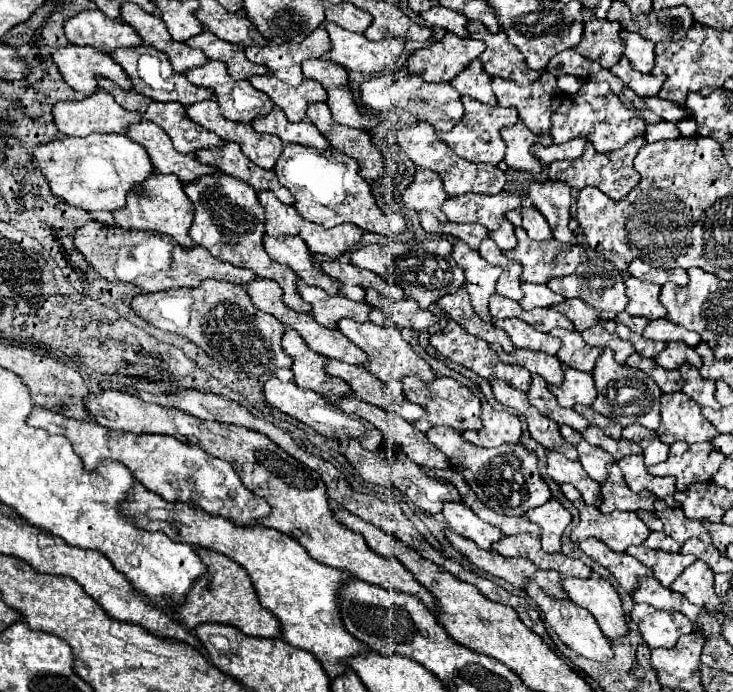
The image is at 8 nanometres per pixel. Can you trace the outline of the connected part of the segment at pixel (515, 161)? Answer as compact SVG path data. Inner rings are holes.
M521 121L513 127L503 127L501 129L501 137L507 145L507 153L505 153L505 163L511 169L517 171L525 171L533 177L539 177L543 173L543 165L531 155L529 147L533 143L543 143L543 145L551 145L553 139L547 135L535 135L531 133Z

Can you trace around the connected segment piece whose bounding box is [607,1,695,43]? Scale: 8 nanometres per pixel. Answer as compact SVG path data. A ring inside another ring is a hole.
M613 1L607 19L619 21L627 31L635 31L653 43L683 39L687 29L691 29L691 25L695 23L691 11L685 7L669 7L651 11L647 15L633 15L627 7L621 7L621 1Z

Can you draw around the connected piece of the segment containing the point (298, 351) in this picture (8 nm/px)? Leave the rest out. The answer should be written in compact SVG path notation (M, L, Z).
M287 329L283 335L283 351L293 359L295 383L301 389L311 389L329 401L337 401L351 393L343 379L335 379L325 371L327 357L309 349L303 337L295 329Z

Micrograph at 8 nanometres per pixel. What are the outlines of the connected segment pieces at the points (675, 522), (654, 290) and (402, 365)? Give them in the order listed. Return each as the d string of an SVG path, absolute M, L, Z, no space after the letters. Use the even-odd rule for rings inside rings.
M657 499L655 515L663 521L663 533L673 537L679 545L683 545L687 539L693 539L693 537L701 539L703 543L711 543L711 535L701 521L687 521L681 509L669 507L663 499Z
M629 277L625 281L625 287L627 287L627 297L629 297L627 311L631 315L647 317L649 321L663 319L667 315L667 309L659 301L659 291L661 291L659 285Z
M341 319L339 321L339 331L349 337L361 351L367 353L369 363L365 365L375 377L379 377L383 383L391 383L395 379L403 379L403 377L421 377L423 383L429 383L435 379L435 371L431 369L431 365L427 361L423 361L413 349L411 345L401 337L399 329L395 325L389 327L379 327L375 323L355 323L353 319Z

